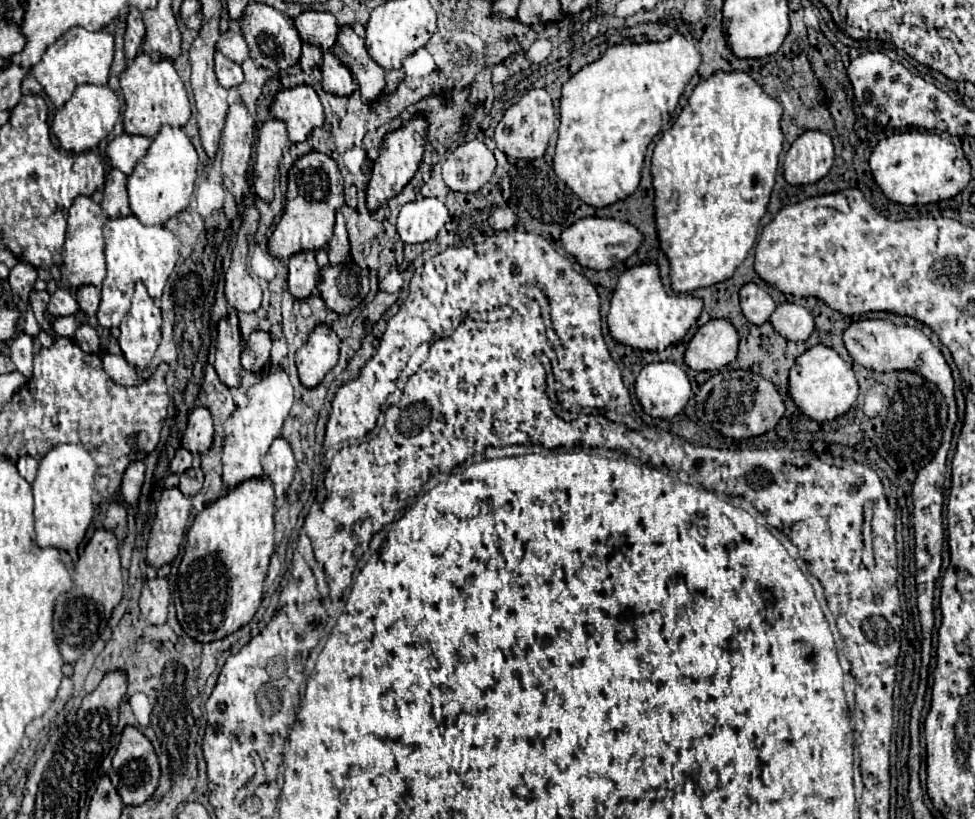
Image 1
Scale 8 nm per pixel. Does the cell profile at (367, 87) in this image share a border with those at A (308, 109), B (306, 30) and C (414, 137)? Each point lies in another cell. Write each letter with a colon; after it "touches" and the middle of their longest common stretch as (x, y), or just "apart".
A: apart
B: touches (336, 39)
C: apart

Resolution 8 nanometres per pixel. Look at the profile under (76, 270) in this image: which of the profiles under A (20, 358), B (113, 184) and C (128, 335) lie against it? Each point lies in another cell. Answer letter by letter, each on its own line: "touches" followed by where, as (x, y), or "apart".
A: apart
B: touches (102, 210)
C: apart

